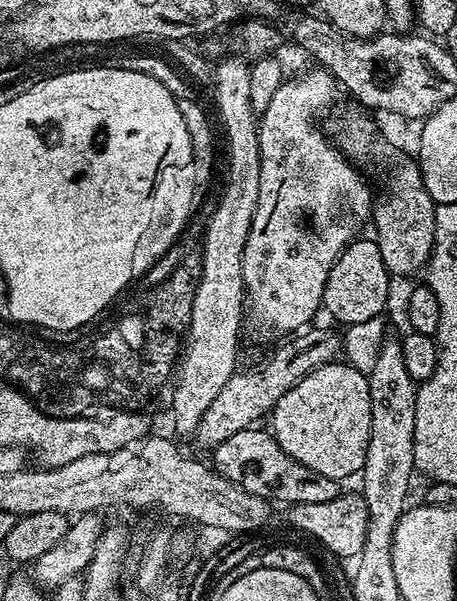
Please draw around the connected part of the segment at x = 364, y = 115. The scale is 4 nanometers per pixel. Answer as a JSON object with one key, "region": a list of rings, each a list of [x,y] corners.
{"region":[[[352,105],[349,111],[344,111],[332,123],[331,138],[337,147],[344,152],[346,158],[352,160],[357,168],[373,167],[376,175],[380,178],[380,191],[375,196],[370,216],[371,226],[376,226],[374,238],[378,249],[382,249],[382,261],[386,265],[389,276],[416,275],[425,270],[428,265],[428,258],[434,249],[434,231],[436,229],[436,209],[438,204],[430,197],[428,186],[422,181],[419,162],[412,159],[404,151],[399,151],[386,136],[380,132],[380,127],[371,119],[369,112],[363,106]]]}

